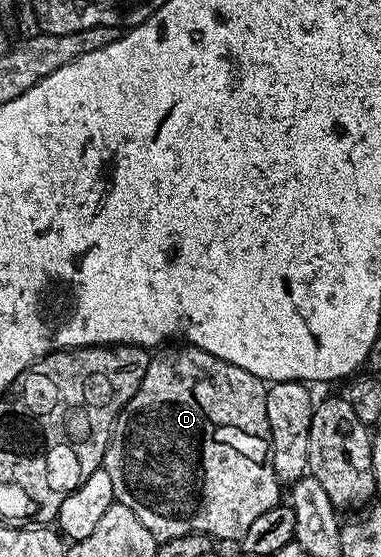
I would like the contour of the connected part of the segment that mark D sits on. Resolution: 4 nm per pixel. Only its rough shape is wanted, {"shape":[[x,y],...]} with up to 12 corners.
{"shape":[[149,358],[102,470],[160,541],[277,507],[265,380]]}

